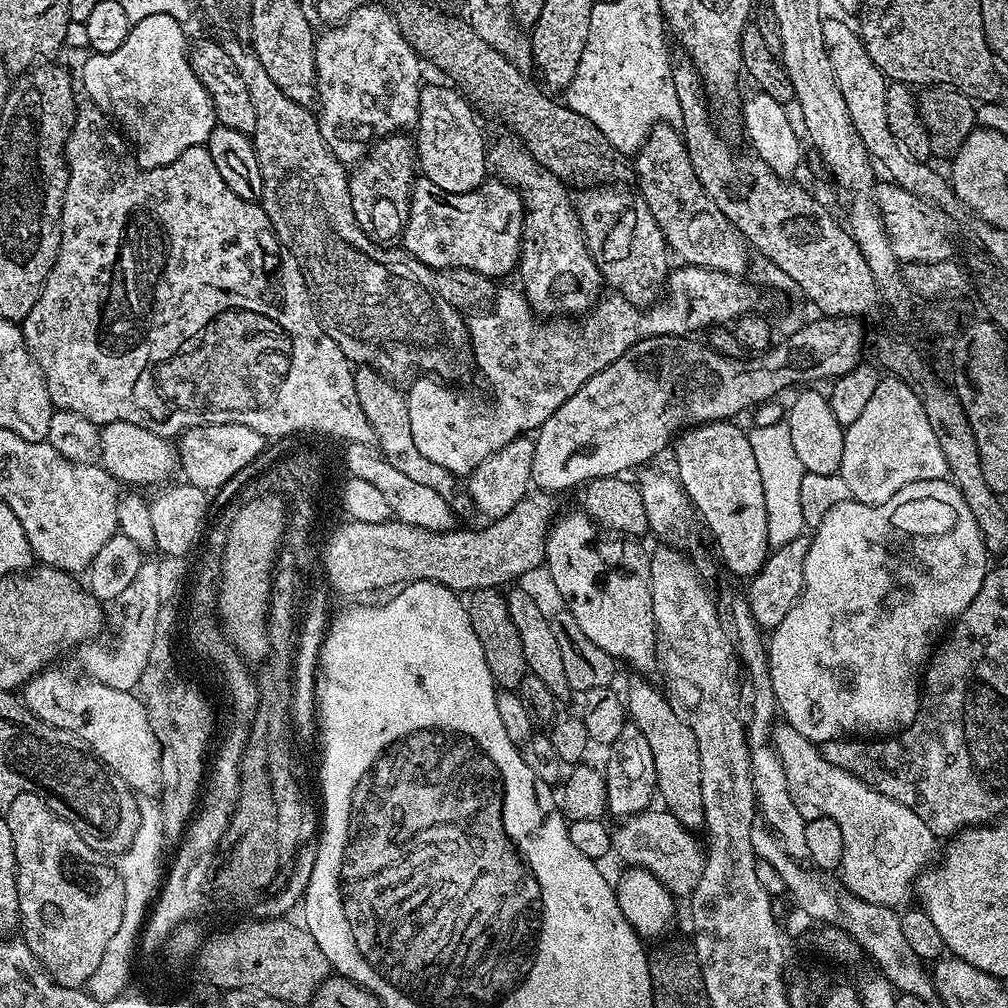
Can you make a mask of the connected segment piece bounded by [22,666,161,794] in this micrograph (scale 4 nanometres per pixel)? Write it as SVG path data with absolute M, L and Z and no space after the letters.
M56 667L45 668L43 672L37 673L27 684L23 685L22 703L24 707L33 712L42 722L74 734L108 767L110 772L125 780L133 793L151 793L151 788L154 787L155 789L160 783L161 747L152 732L145 701L141 697L136 697L136 694L132 692L110 690L110 686L97 680L87 678L75 680L66 669Z

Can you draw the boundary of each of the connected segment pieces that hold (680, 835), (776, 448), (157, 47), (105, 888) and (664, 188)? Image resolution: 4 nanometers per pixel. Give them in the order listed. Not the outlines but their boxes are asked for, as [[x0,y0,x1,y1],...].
[[612,810,706,897],[747,420,805,549],[84,13,218,168],[6,792,123,988],[634,124,748,275]]

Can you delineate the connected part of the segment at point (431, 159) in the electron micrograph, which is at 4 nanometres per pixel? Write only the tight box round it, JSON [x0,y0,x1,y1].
[414,83,489,193]

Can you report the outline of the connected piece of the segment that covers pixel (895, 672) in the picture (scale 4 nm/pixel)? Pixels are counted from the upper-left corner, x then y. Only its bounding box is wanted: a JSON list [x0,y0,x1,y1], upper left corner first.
[766,479,974,742]

